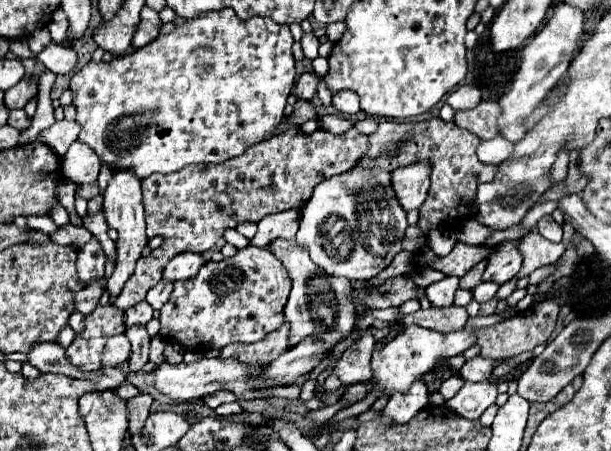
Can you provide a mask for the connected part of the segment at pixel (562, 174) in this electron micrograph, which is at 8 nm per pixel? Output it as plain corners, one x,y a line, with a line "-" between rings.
561,151
555,165
553,165
553,171
551,171
553,173
551,177
553,177
555,183
559,183
559,181
563,181
567,177
567,163
569,163
569,153

